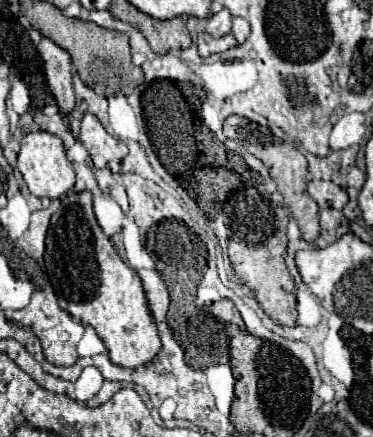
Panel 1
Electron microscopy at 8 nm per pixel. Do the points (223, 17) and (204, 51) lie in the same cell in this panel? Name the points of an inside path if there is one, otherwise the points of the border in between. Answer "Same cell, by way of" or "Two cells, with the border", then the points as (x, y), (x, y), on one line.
Two cells, with the border (202, 28), (206, 30), (206, 32), (209, 33), (211, 37), (214, 38), (224, 37), (225, 35), (228, 35)

